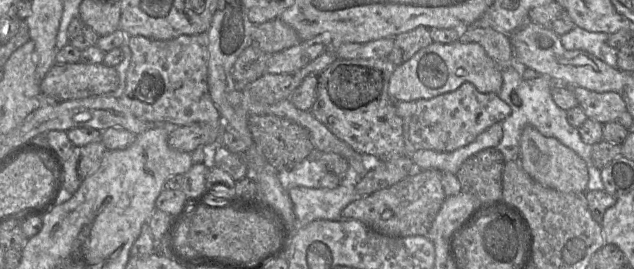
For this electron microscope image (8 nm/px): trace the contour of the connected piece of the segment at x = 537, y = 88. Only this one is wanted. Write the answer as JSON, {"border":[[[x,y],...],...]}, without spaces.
{"border":[[[514,61],[513,66],[502,70],[503,85],[498,96],[510,106],[511,114],[502,122],[503,135],[496,148],[503,154],[506,162],[518,160],[522,131],[528,125],[533,126],[543,136],[557,139],[584,160],[589,173],[588,191],[603,191],[605,188],[600,175],[601,170],[592,162],[593,145],[583,142],[578,129],[568,123],[566,111],[559,108],[552,98],[551,92],[556,82],[547,76],[538,76],[533,80],[524,80],[522,71],[525,68],[523,65],[518,66],[516,61]]]}

